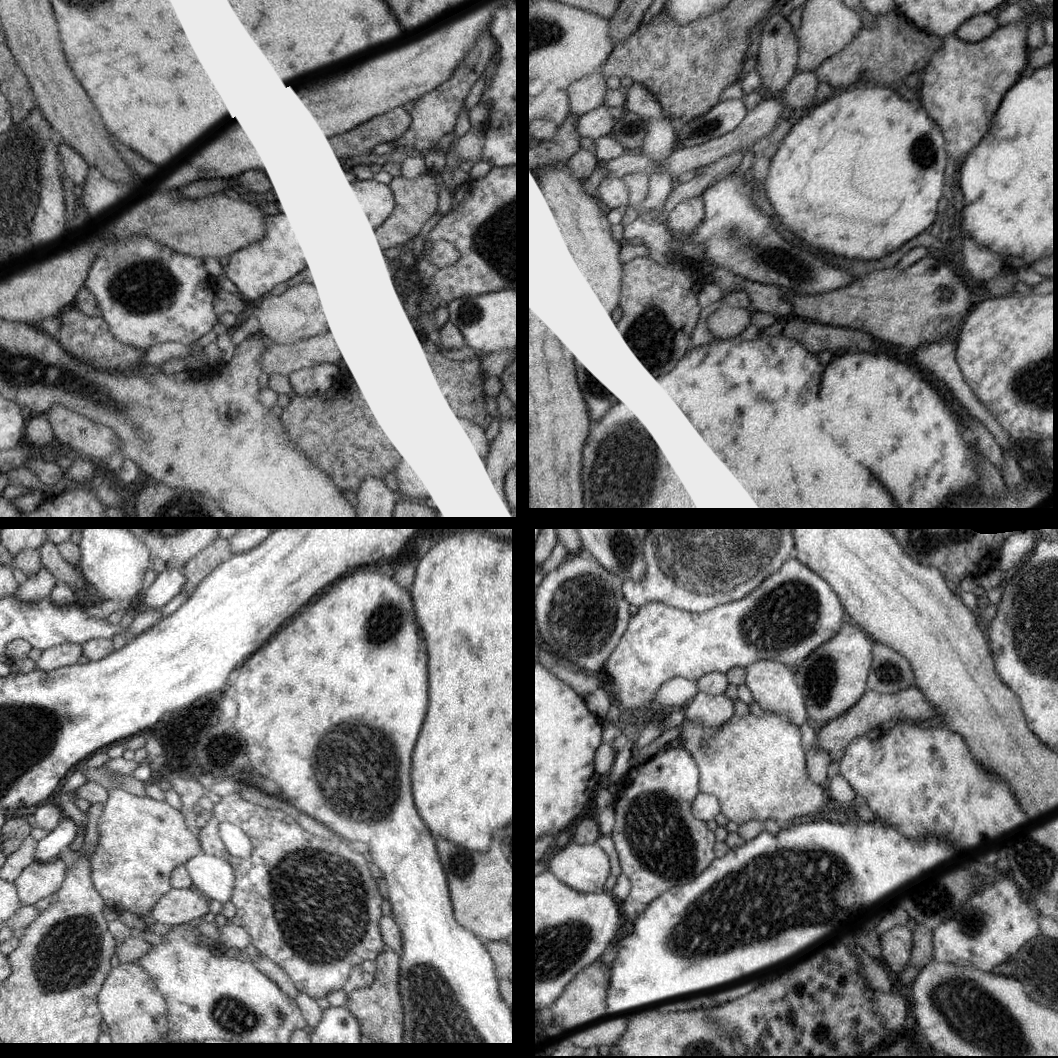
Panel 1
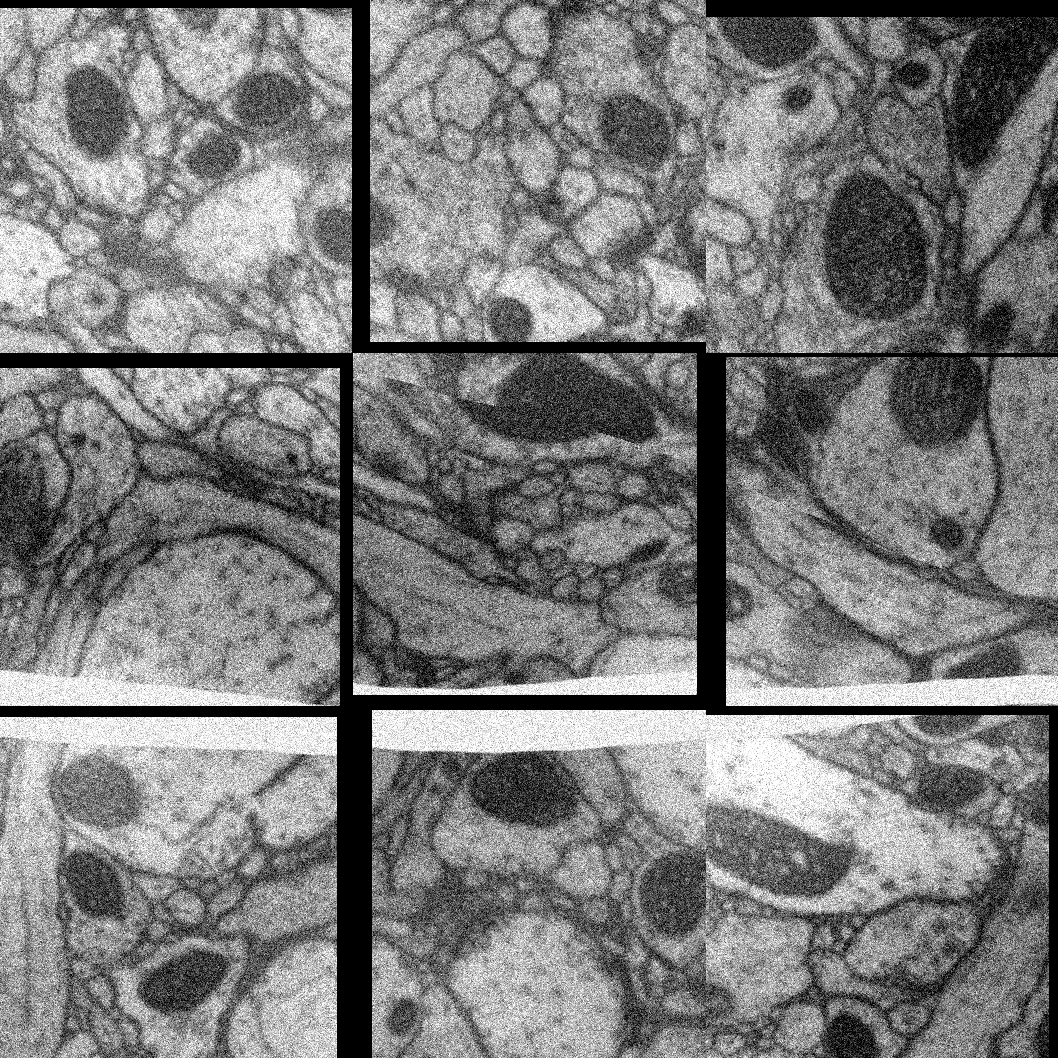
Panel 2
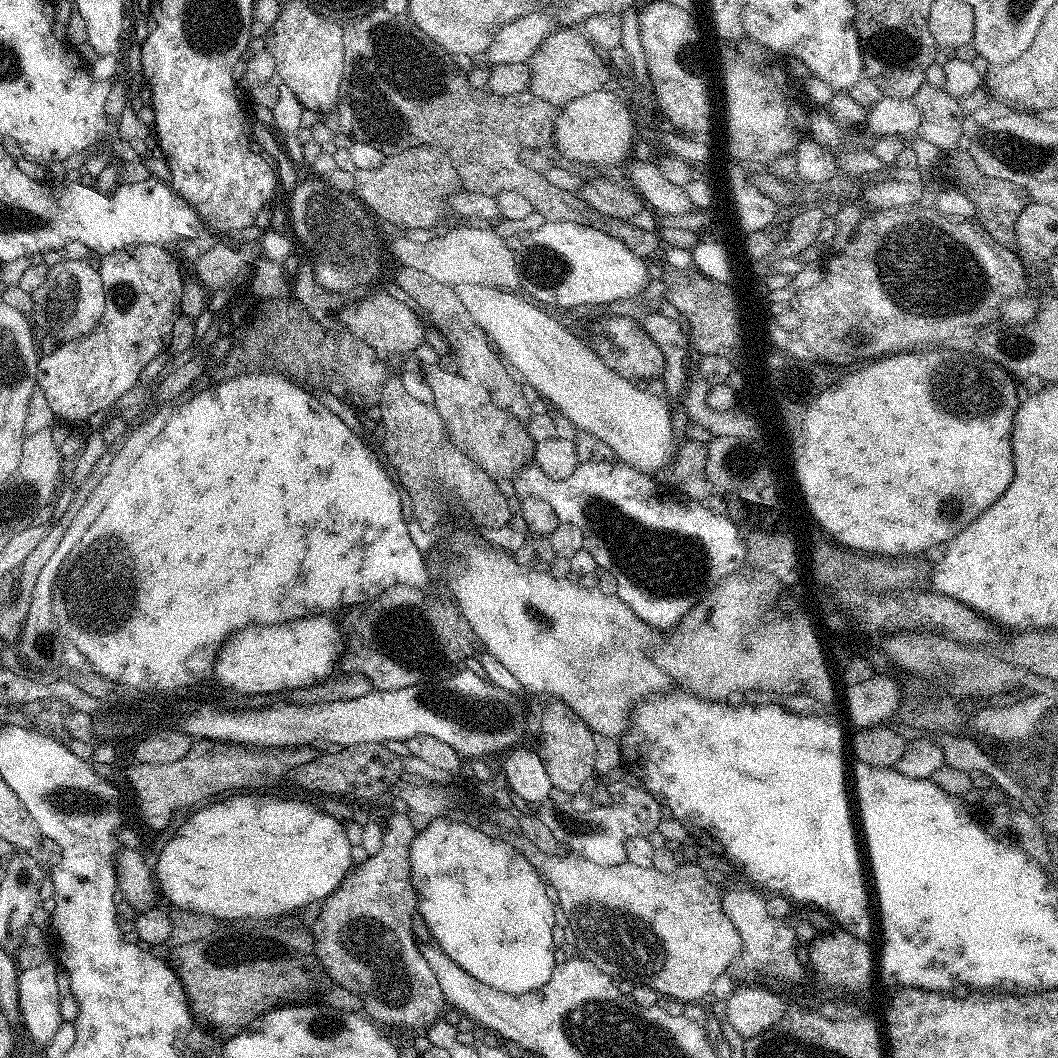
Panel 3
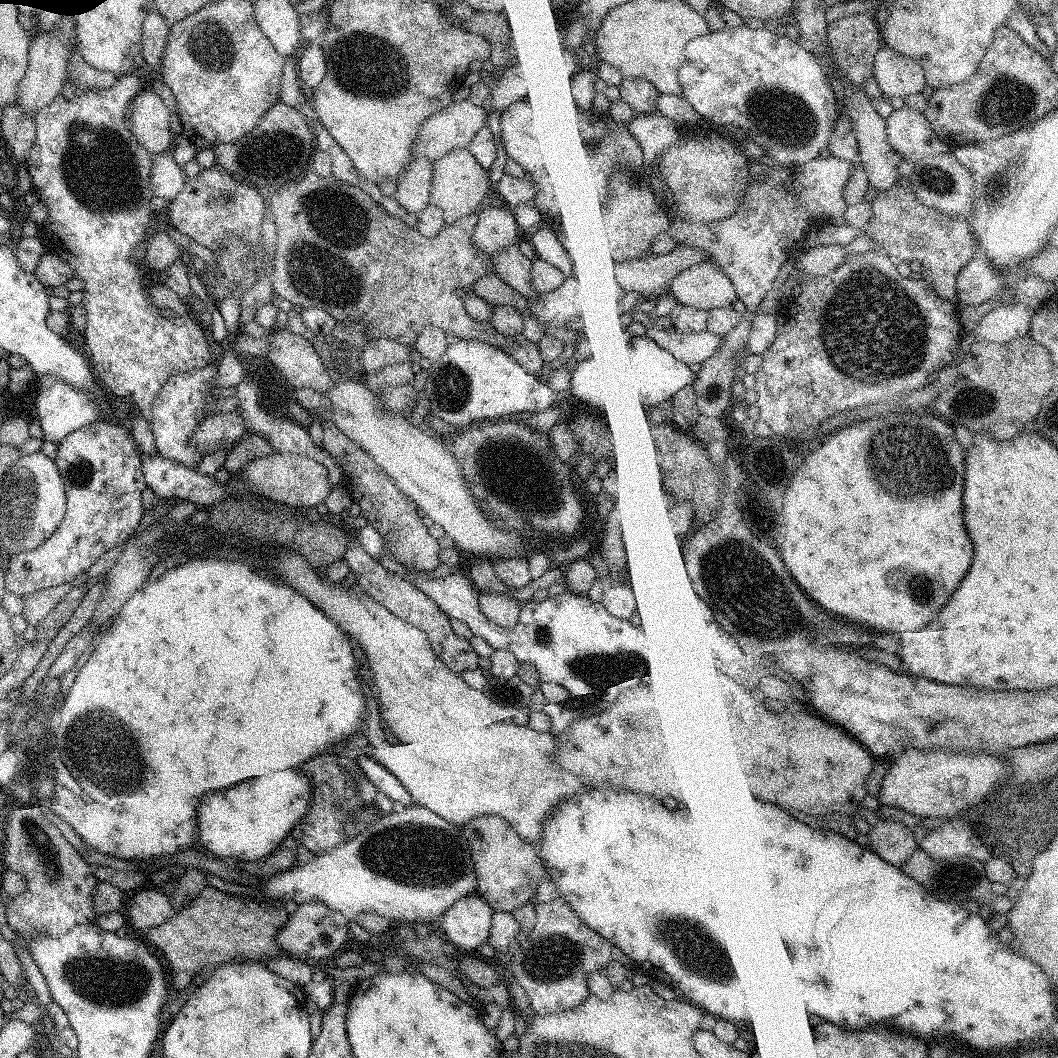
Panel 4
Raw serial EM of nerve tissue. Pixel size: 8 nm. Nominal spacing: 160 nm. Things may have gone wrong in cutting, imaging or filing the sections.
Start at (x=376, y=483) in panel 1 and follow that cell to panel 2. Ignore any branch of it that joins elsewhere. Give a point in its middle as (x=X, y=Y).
(x=417, y=109)

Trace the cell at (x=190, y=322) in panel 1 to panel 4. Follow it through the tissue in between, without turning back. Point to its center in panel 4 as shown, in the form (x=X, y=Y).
(x=183, y=405)

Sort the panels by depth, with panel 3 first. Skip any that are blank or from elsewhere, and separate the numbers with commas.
3, 4, 2, 1

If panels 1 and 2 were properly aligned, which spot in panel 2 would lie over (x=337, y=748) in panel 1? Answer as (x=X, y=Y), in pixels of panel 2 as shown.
(x=911, y=423)

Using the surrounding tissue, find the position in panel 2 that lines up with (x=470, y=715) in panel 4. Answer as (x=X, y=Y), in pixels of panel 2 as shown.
(x=491, y=608)

